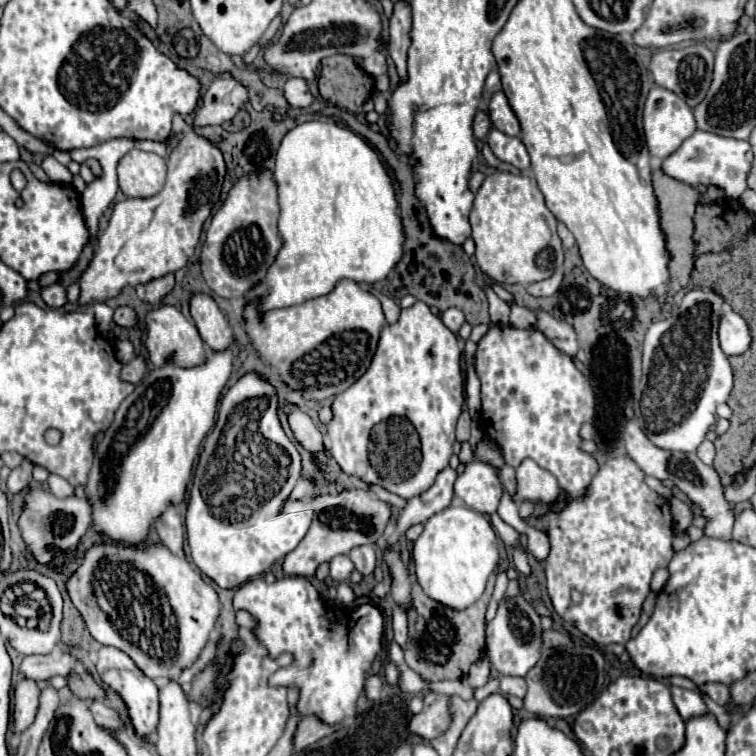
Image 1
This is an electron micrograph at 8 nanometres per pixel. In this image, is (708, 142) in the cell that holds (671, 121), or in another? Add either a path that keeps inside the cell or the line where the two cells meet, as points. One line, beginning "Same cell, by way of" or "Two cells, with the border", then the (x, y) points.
Two cells, with the border (657, 162), (674, 153), (685, 141), (685, 138), (690, 137), (697, 130)

